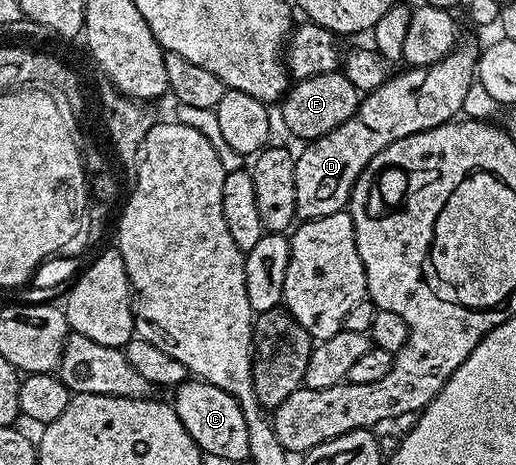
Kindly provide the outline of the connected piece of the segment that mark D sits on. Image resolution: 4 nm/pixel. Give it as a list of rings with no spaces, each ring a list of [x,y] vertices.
[[[463,45],[454,48],[452,53],[433,65],[409,67],[404,70],[406,73],[394,72],[384,84],[364,94],[358,100],[357,109],[351,115],[351,119],[339,123],[339,127],[327,131],[327,135],[316,137],[315,140],[308,142],[304,146],[305,150],[296,154],[295,203],[297,217],[301,221],[310,221],[323,215],[342,212],[349,204],[353,184],[359,179],[369,160],[379,155],[379,151],[383,151],[399,139],[407,139],[407,135],[415,135],[419,131],[439,127],[444,121],[452,121],[461,113],[463,98],[467,96],[467,90],[475,84],[479,56],[476,48],[473,50],[471,46]]]

